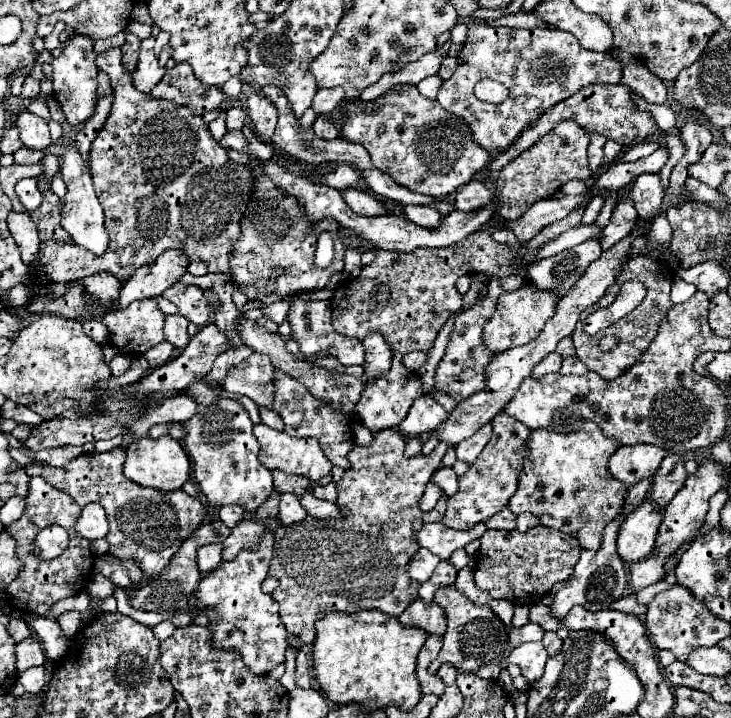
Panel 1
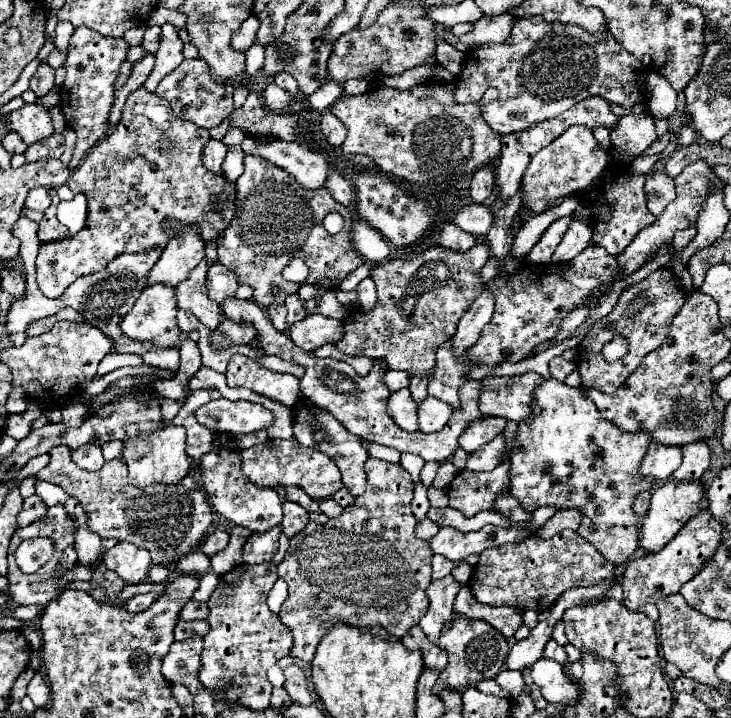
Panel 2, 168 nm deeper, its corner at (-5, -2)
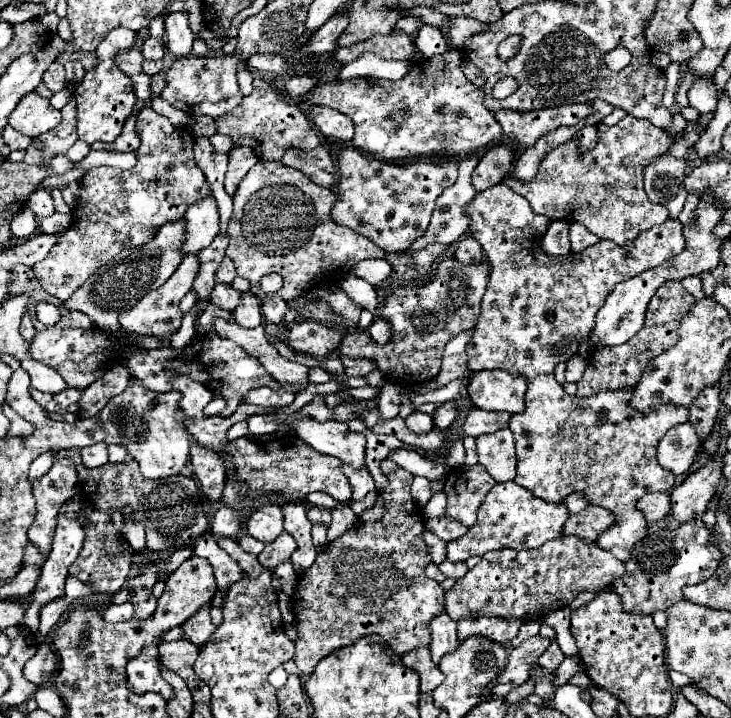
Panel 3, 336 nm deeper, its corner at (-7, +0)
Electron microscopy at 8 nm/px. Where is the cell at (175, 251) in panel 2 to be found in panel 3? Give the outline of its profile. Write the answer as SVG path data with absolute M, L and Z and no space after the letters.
M205 197L193 205L189 205L185 213L187 221L187 233L183 251L187 253L199 253L205 249L215 235L219 233L219 207L213 197Z

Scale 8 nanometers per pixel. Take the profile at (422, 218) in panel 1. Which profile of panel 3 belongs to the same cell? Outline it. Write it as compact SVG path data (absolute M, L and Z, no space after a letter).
M467 235L463 241L457 243L455 259L461 263L479 263L483 261L483 249L471 235Z

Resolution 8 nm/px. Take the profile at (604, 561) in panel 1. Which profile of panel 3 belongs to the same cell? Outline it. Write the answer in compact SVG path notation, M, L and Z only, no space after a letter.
M531 637L523 641L519 647L509 651L507 665L503 673L497 677L497 683L511 683L511 685L523 685L529 679L531 665L537 663L537 659L545 653L549 647L549 639L543 637Z

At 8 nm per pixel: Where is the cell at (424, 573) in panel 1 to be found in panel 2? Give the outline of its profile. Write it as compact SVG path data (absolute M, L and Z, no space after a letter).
M433 555L433 579L443 579L445 575L451 573L455 563L449 559L443 559L443 555Z

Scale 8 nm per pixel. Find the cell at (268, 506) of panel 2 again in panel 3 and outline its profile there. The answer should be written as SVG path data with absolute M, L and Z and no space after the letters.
M265 505L259 511L251 513L247 521L247 533L261 543L271 543L283 531L283 513L277 505Z

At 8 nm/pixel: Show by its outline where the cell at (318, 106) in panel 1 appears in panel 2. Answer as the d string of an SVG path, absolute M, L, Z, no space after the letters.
M351 79L343 83L343 95L361 95L369 89L369 81L365 79Z

